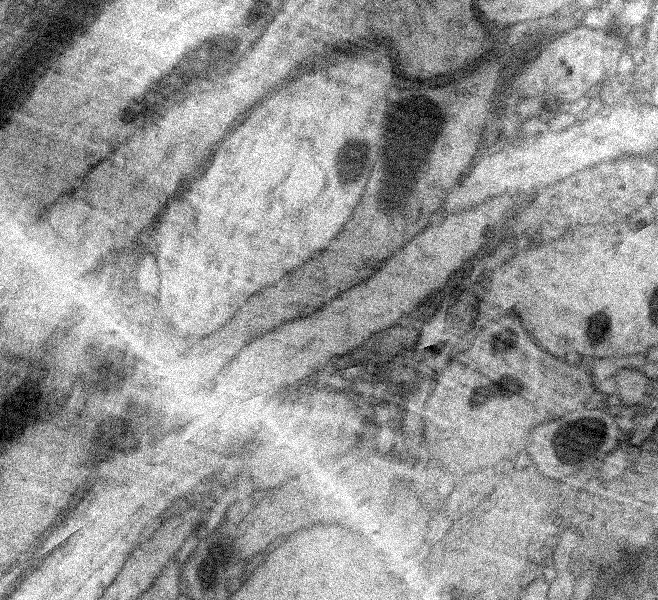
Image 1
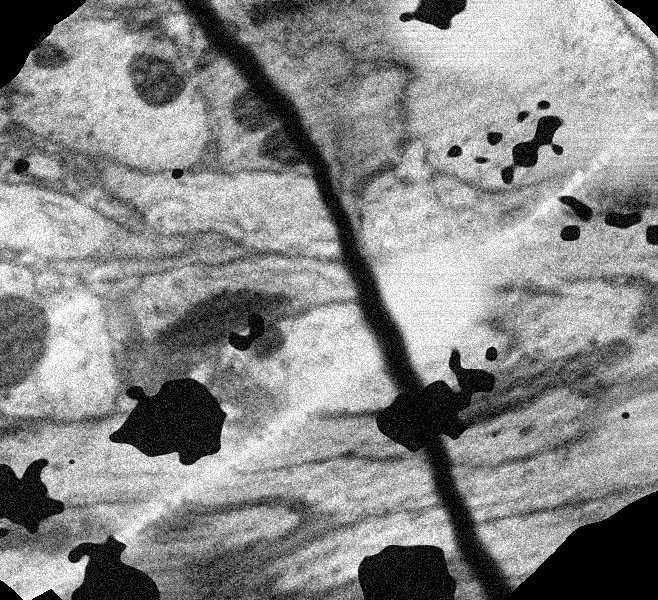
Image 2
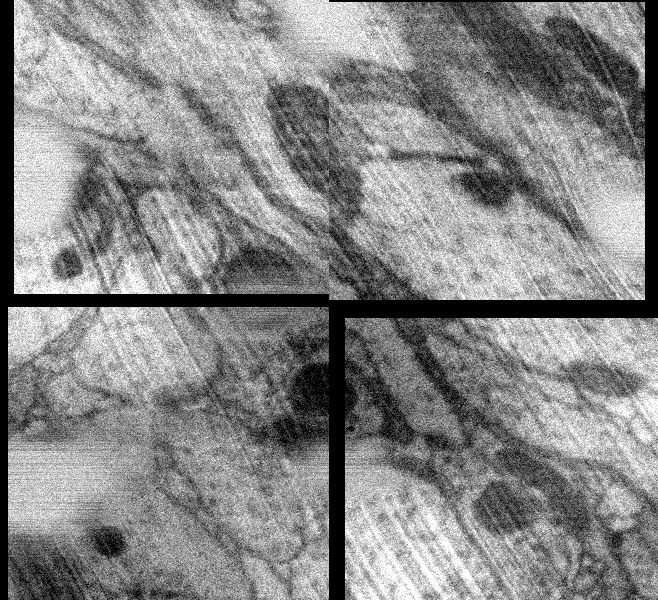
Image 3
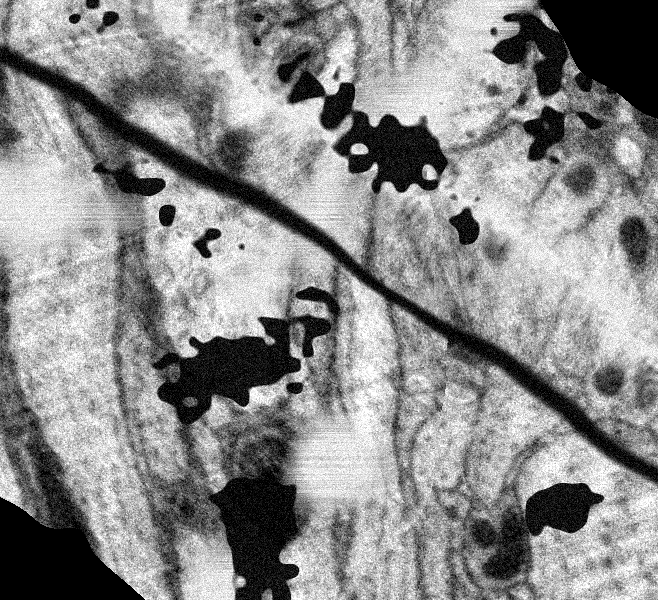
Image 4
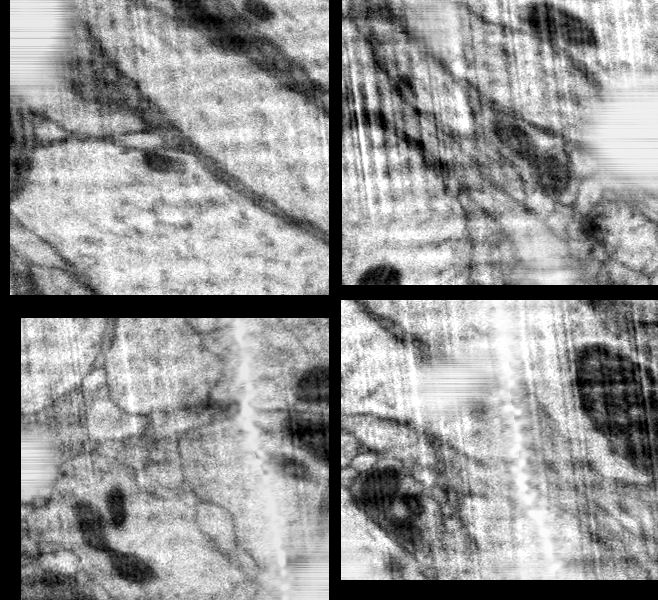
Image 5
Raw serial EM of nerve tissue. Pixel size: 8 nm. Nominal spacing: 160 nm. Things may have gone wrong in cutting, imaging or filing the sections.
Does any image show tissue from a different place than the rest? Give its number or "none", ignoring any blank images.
none

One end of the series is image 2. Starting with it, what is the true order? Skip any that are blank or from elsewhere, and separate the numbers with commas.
2, 1, 4, 5, 3

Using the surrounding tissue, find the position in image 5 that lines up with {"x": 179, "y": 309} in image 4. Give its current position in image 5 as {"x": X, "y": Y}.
{"x": 127, "y": 174}

